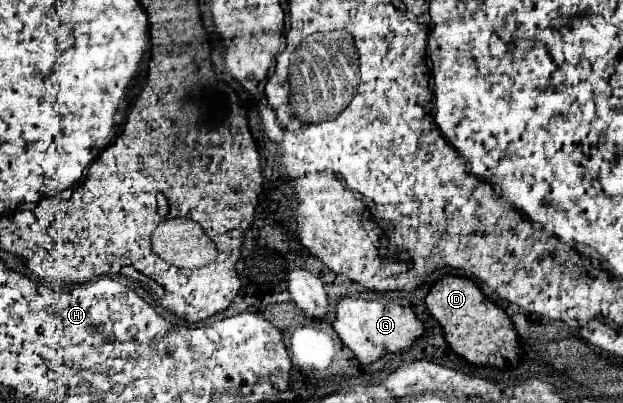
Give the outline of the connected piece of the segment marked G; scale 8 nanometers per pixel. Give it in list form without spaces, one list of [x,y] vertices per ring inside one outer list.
[[[342,298],[336,308],[336,320],[332,326],[340,334],[340,340],[354,352],[356,360],[364,366],[376,362],[386,354],[412,348],[424,336],[424,324],[412,312],[412,308],[394,302],[384,304],[362,298]]]

